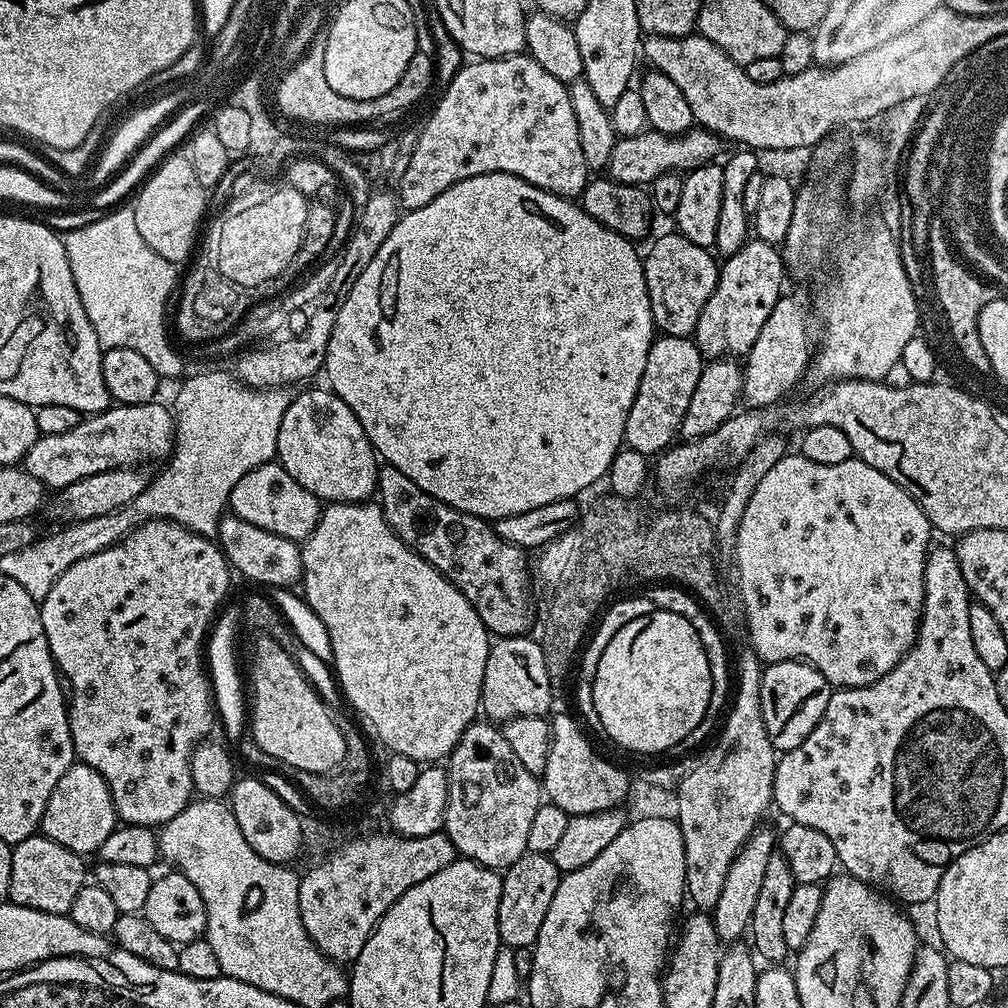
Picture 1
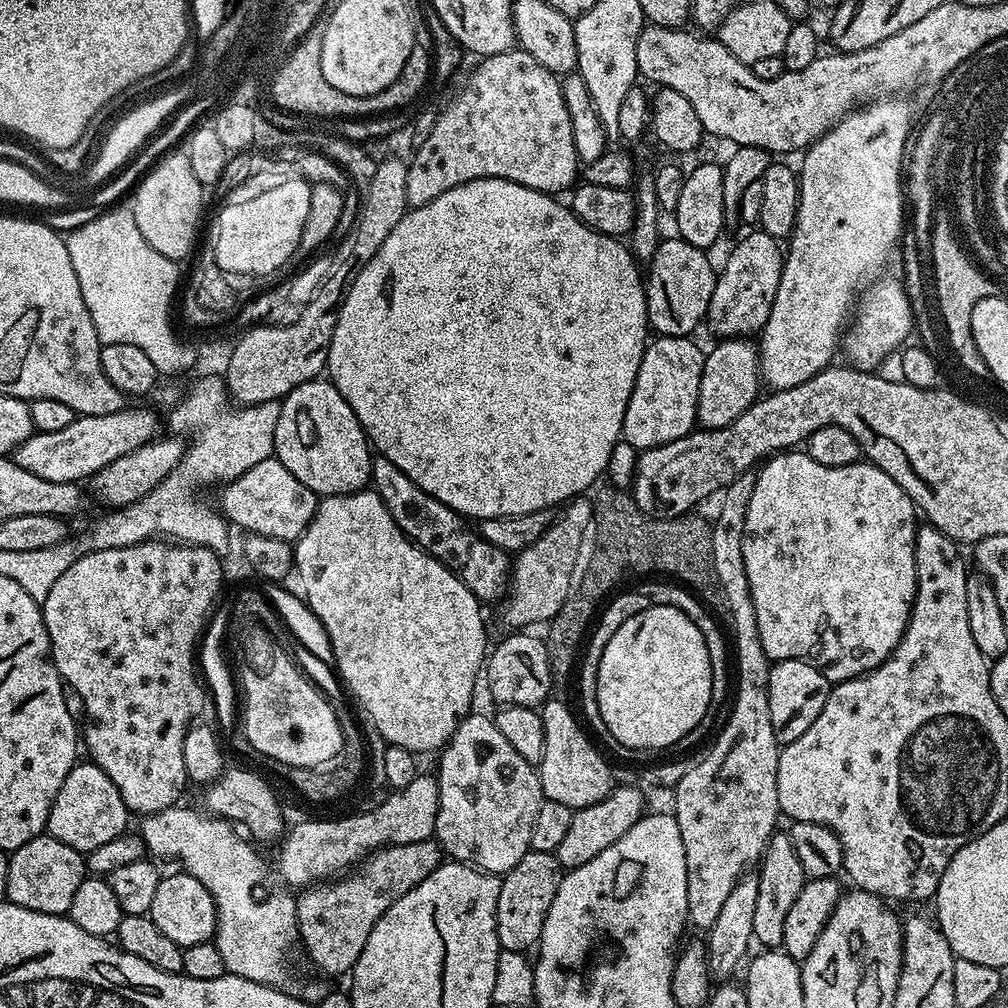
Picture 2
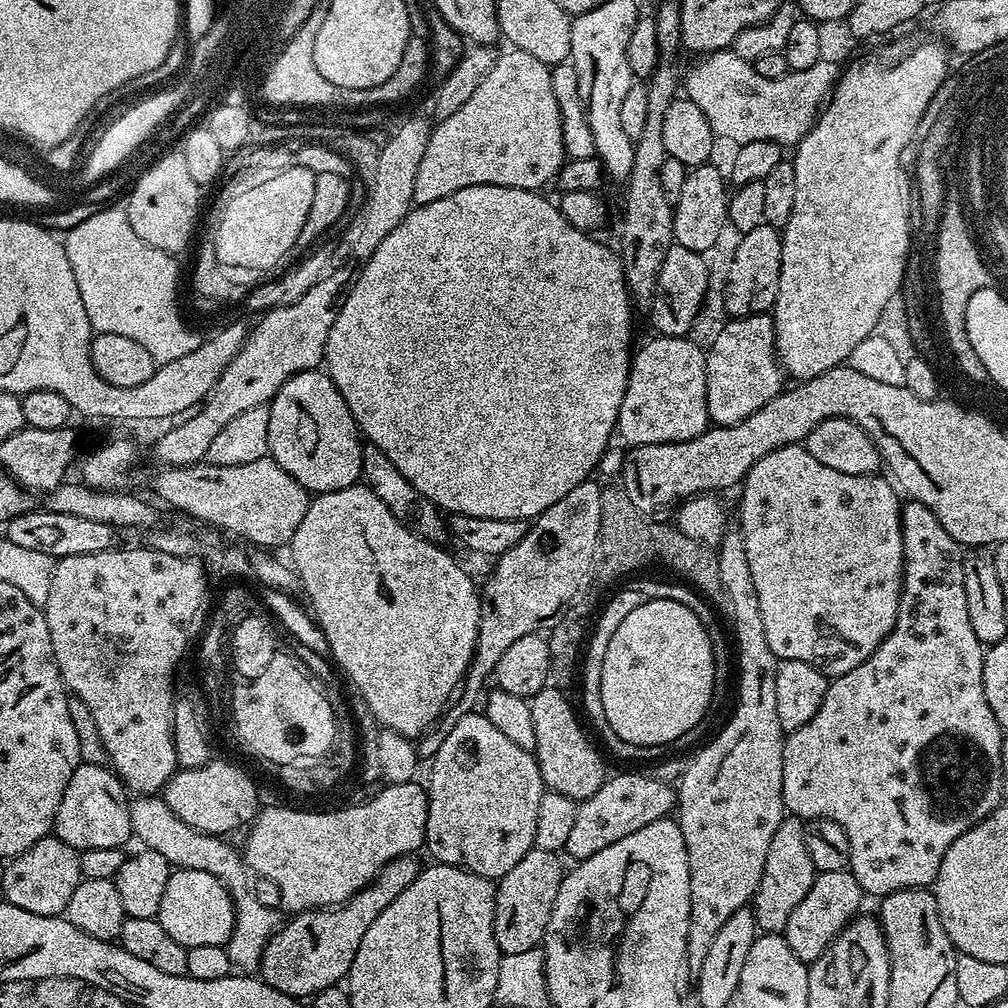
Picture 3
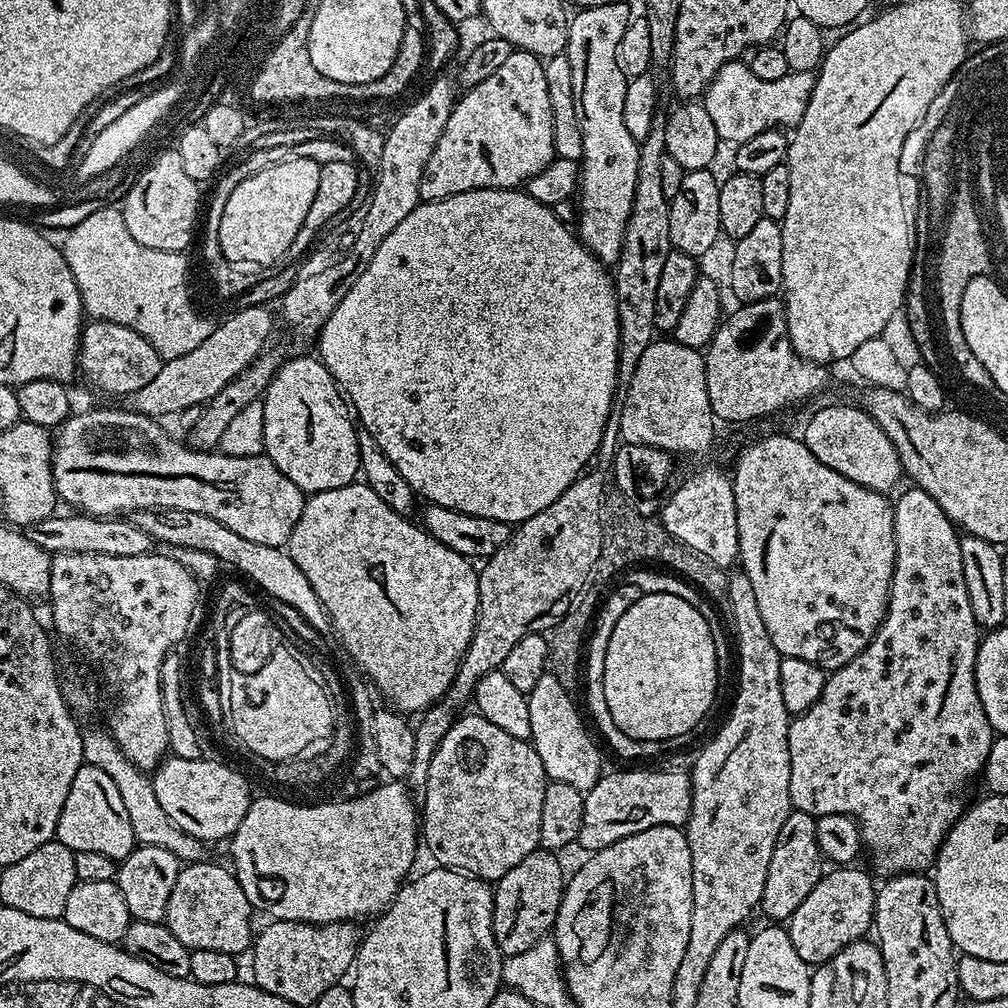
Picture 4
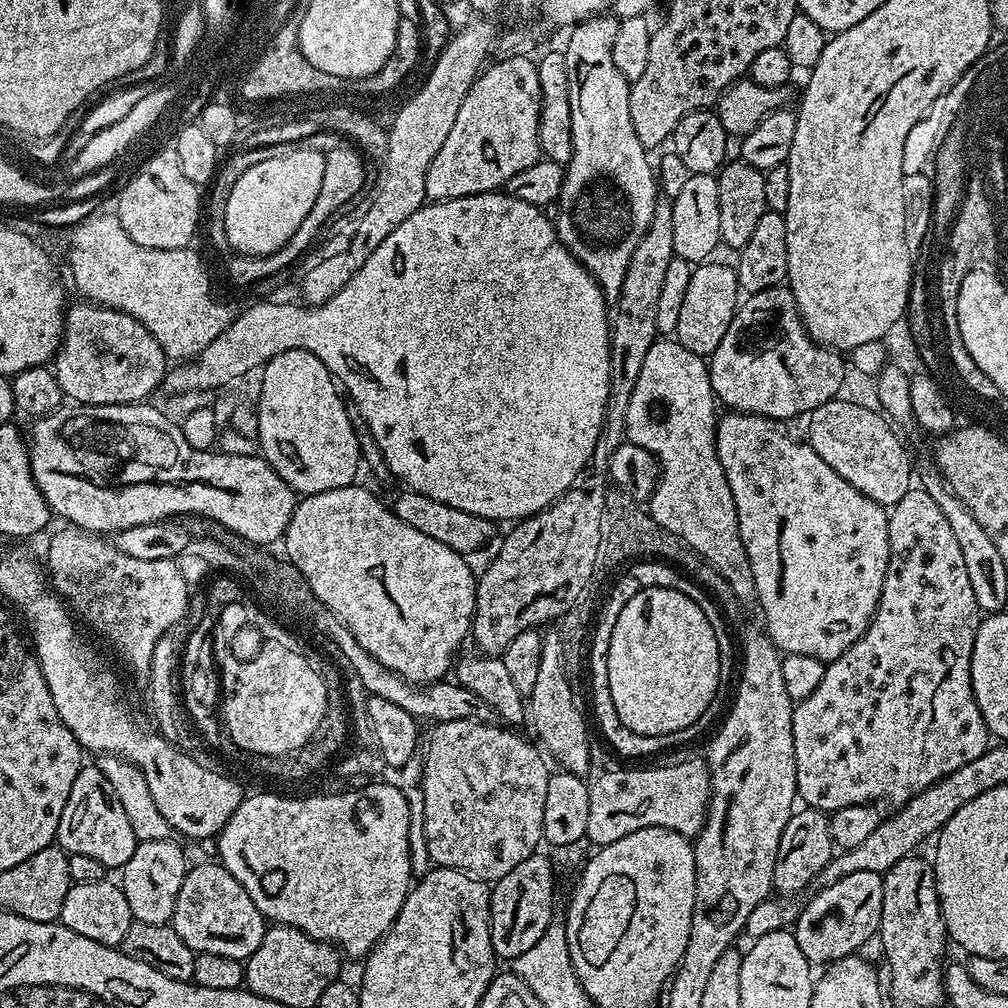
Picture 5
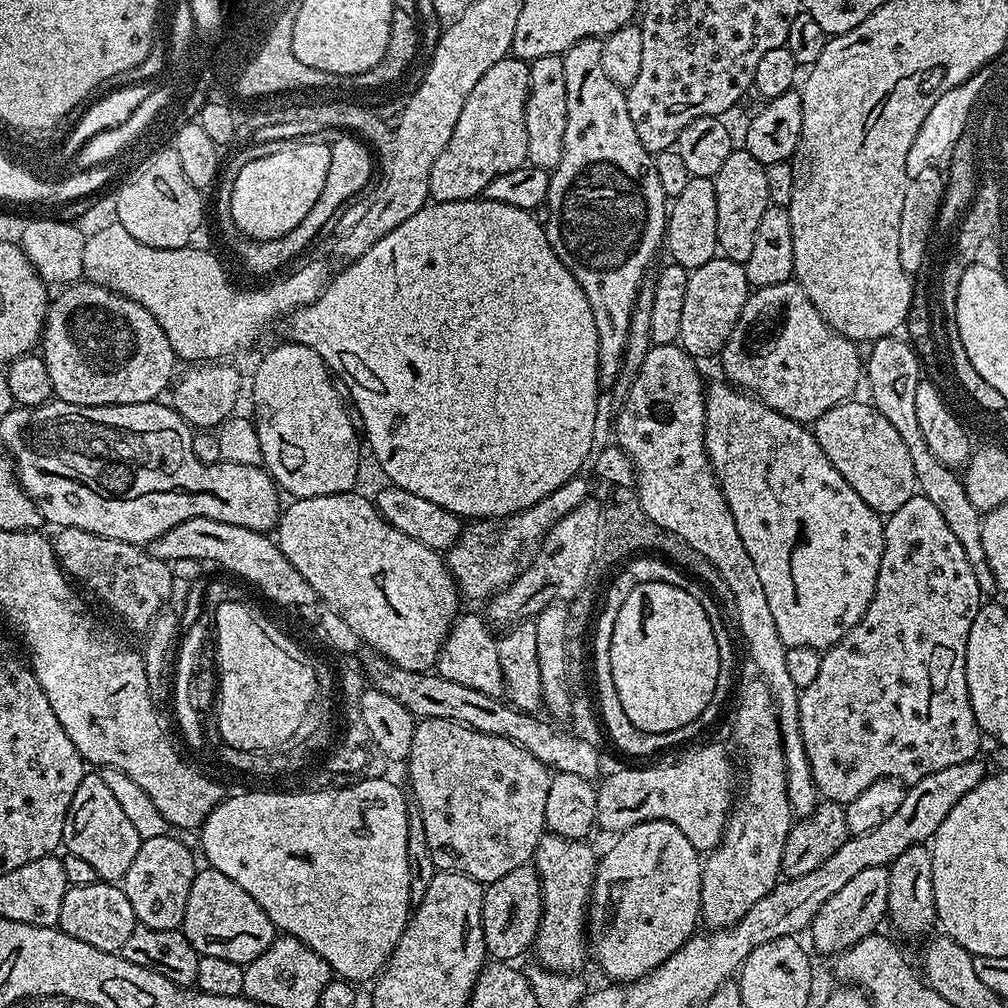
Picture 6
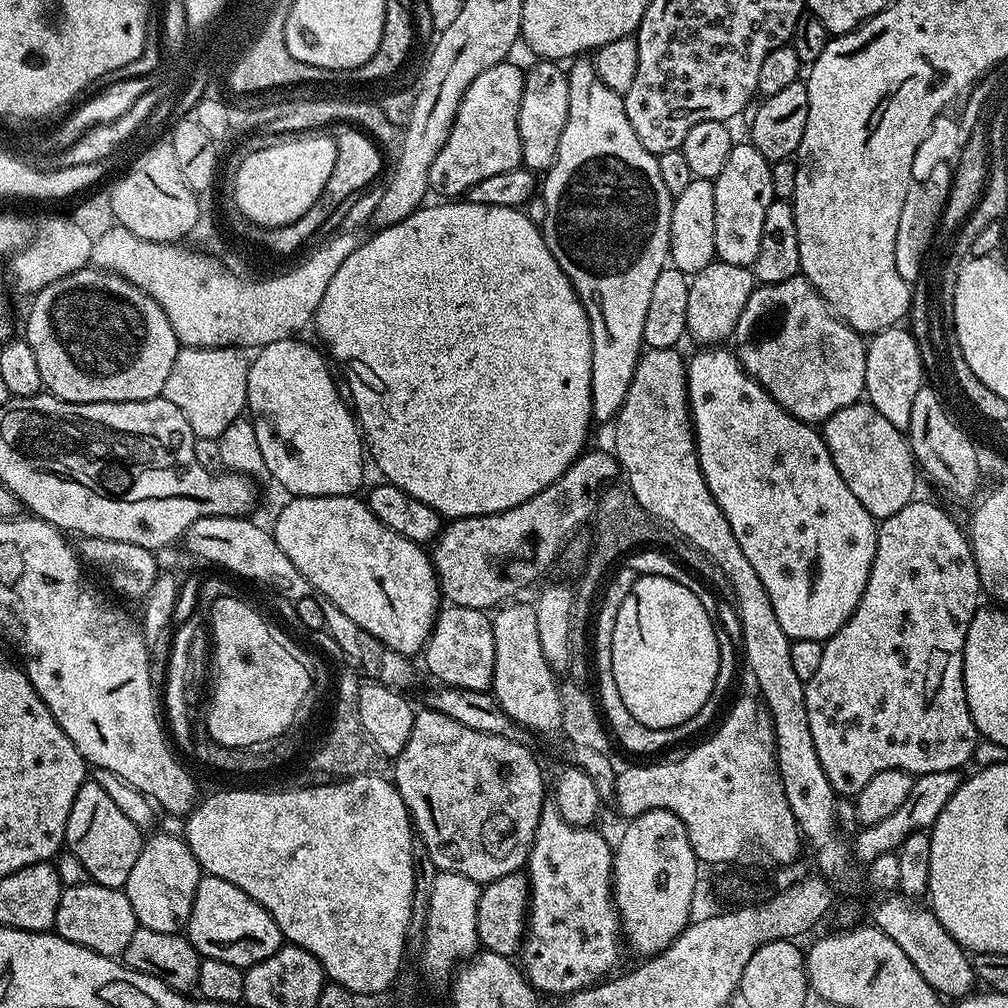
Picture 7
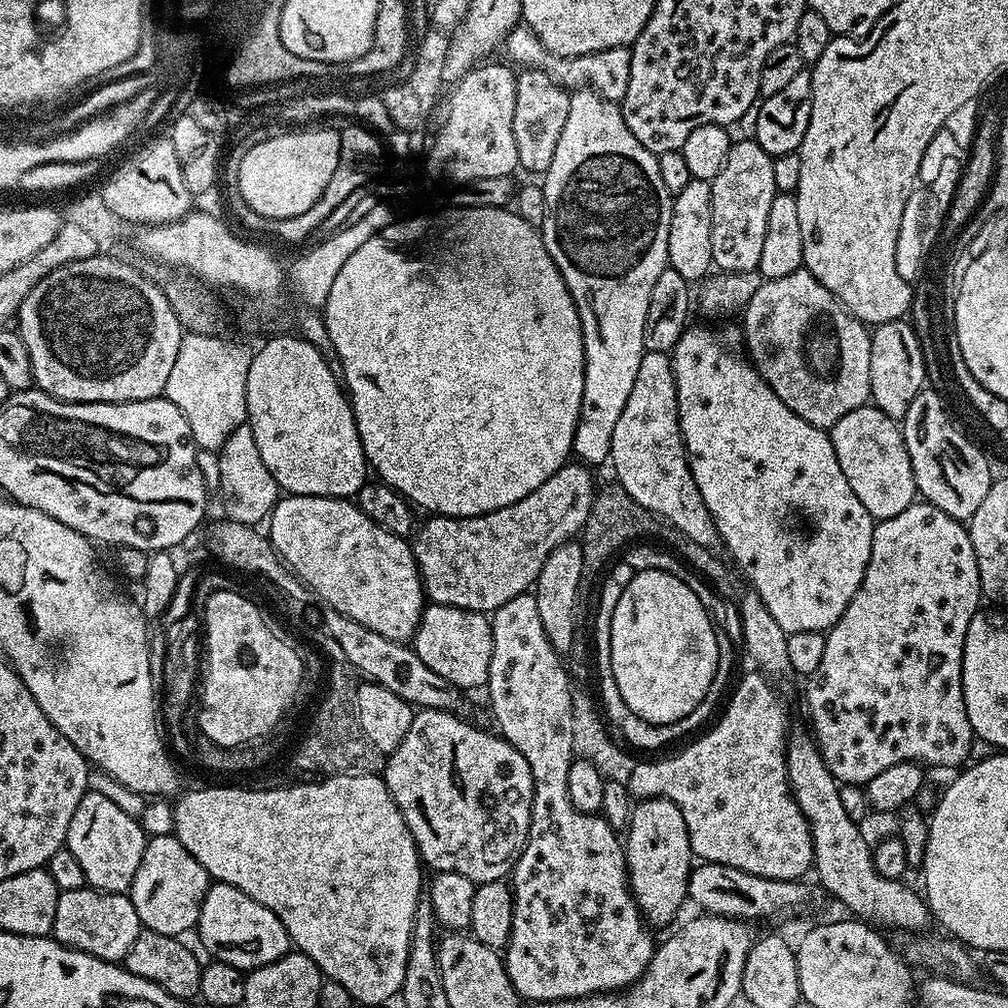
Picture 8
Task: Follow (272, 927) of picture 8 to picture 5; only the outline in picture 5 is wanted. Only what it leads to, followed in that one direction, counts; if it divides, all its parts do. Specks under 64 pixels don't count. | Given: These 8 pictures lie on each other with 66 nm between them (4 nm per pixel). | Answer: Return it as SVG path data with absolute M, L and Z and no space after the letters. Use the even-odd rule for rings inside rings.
M219 862L213 864L196 864L189 867L186 878L182 882L182 890L178 890L178 902L174 904L174 914L171 921L172 929L190 946L192 951L205 952L206 954L222 954L222 958L234 958L241 962L247 962L250 954L262 946L262 938L266 931L266 921L263 914L254 906L250 894L242 890L240 883L224 869L224 865Z

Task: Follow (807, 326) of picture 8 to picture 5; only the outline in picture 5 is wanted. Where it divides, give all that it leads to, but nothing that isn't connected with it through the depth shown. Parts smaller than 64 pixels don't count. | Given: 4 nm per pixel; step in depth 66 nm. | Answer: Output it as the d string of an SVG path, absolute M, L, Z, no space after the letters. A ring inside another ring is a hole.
M787 286L767 288L751 293L747 299L736 309L729 329L707 361L710 386L717 401L733 412L749 412L752 416L789 422L795 416L807 417L818 406L837 399L844 384L845 357L839 351L825 348L813 340L804 328L804 319L800 317L792 289Z

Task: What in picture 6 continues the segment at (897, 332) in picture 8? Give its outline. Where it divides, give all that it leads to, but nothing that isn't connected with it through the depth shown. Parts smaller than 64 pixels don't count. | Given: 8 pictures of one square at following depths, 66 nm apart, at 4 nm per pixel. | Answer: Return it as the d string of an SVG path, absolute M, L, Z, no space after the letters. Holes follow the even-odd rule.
M896 334L884 336L871 345L872 354L866 358L866 388L868 384L868 392L872 395L870 403L882 414L882 418L890 421L894 430L898 430L902 442L906 442L906 450L910 450L910 462L914 462L919 495L934 502L938 514L946 518L946 526L950 526L954 538L958 538L962 550L966 550L966 558L970 558L970 566L974 570L974 578L978 578L981 593L995 593L996 578L982 546L982 513L974 506L974 502L970 502L970 498L966 498L963 479L953 469L938 462L930 446L926 446L926 438L922 438L922 426L918 423L916 413L916 396L922 379L922 365L911 343L904 338L899 340L898 337Z

